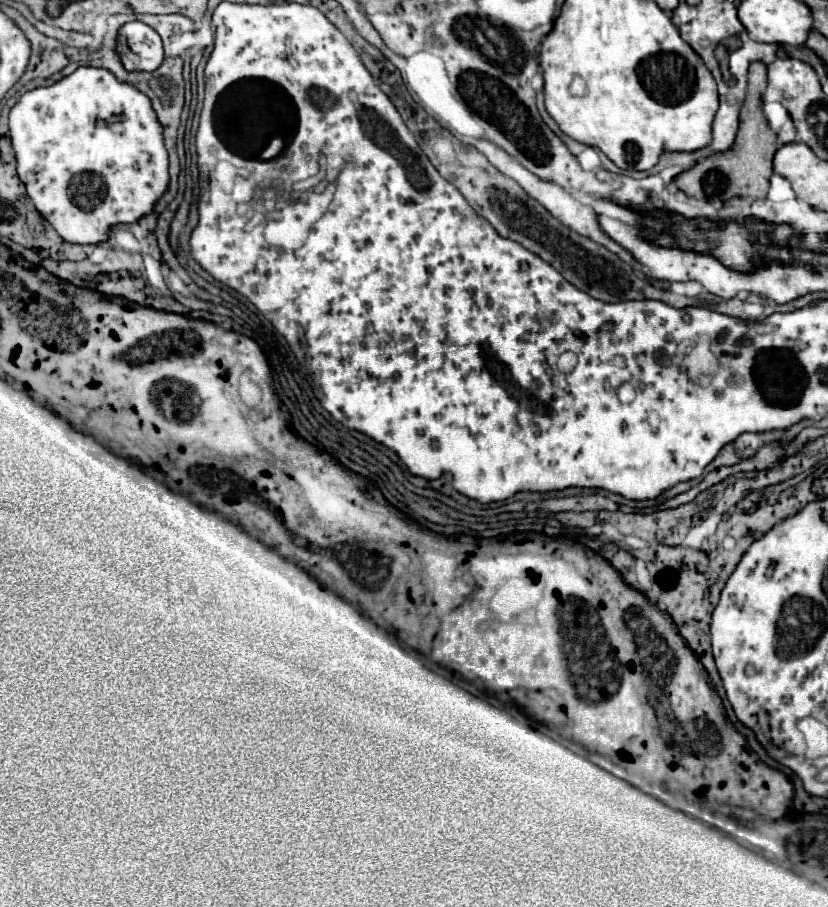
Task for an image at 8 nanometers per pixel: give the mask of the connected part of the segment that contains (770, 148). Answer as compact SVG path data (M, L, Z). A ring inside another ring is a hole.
M753 62L749 66L749 86L747 98L741 108L739 134L733 144L733 156L737 158L705 158L693 168L681 172L675 184L681 192L699 200L729 200L729 198L751 198L759 200L767 196L769 178L773 174L773 154L777 150L777 134L769 128L763 114L763 92L767 88L767 68L763 62Z

